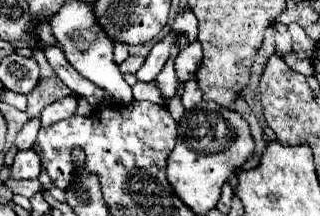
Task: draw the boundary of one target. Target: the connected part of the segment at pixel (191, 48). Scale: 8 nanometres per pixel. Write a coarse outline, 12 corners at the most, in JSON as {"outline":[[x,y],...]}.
{"outline":[[193,40],[175,58],[181,80],[191,80],[201,62],[201,42]]}

